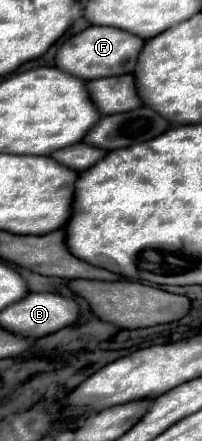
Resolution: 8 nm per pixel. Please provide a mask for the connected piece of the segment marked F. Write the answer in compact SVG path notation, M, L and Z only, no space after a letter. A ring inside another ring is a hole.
M87 27L85 31L75 33L63 41L63 45L57 49L55 65L59 65L61 71L71 71L71 75L79 75L85 81L125 75L133 71L143 43L145 41L141 37L115 27Z

